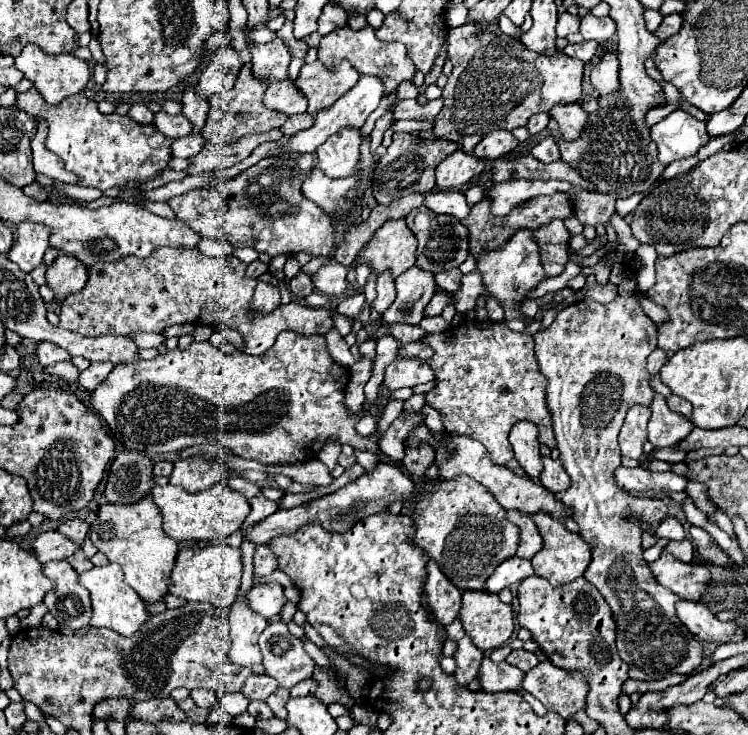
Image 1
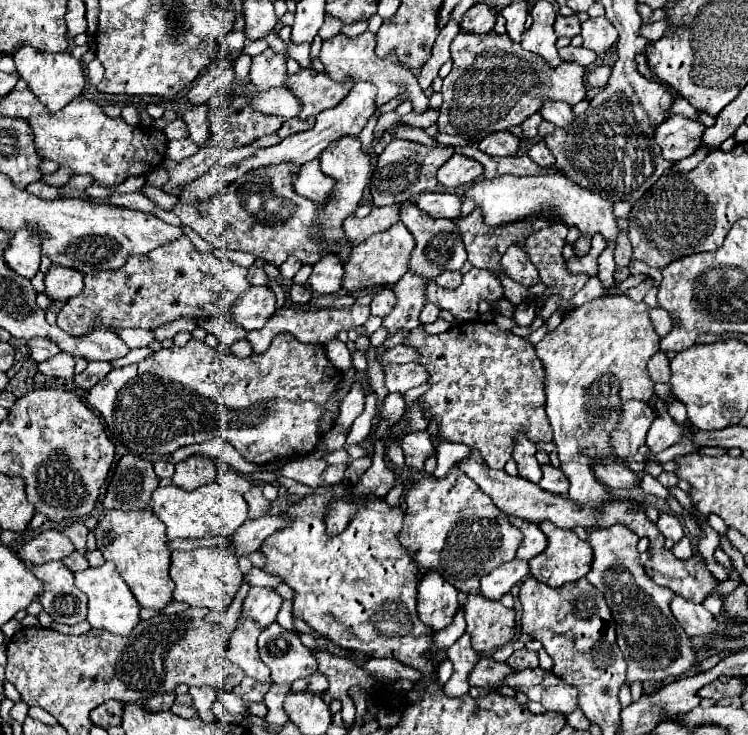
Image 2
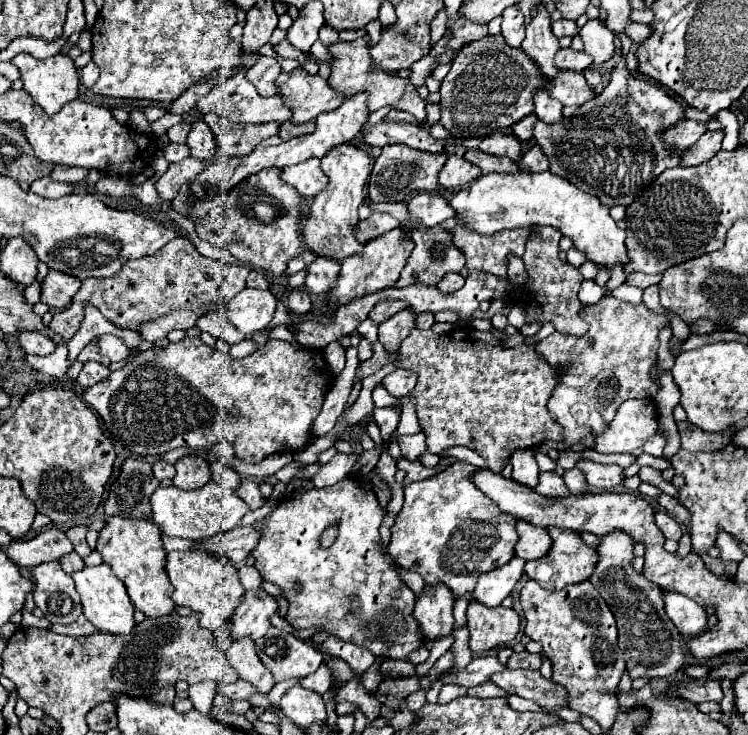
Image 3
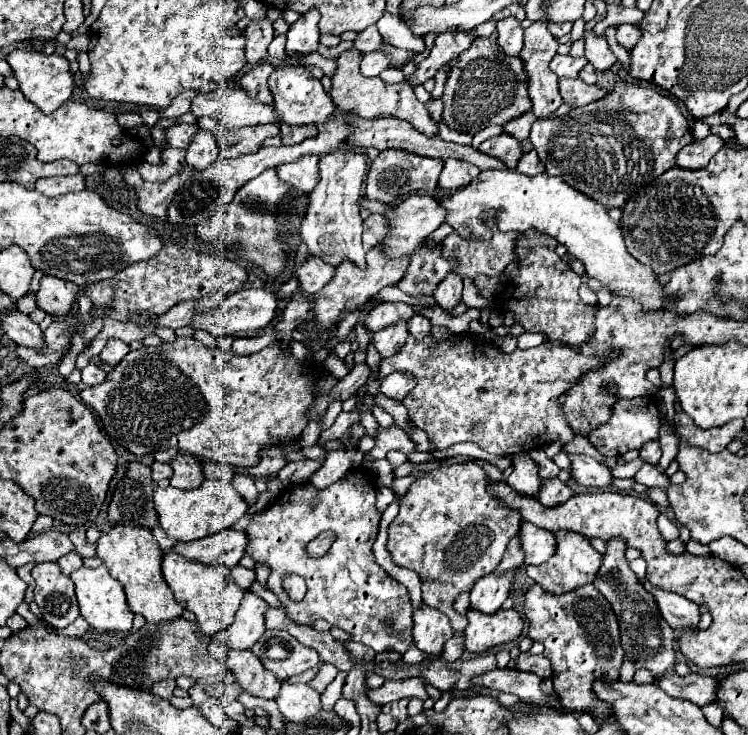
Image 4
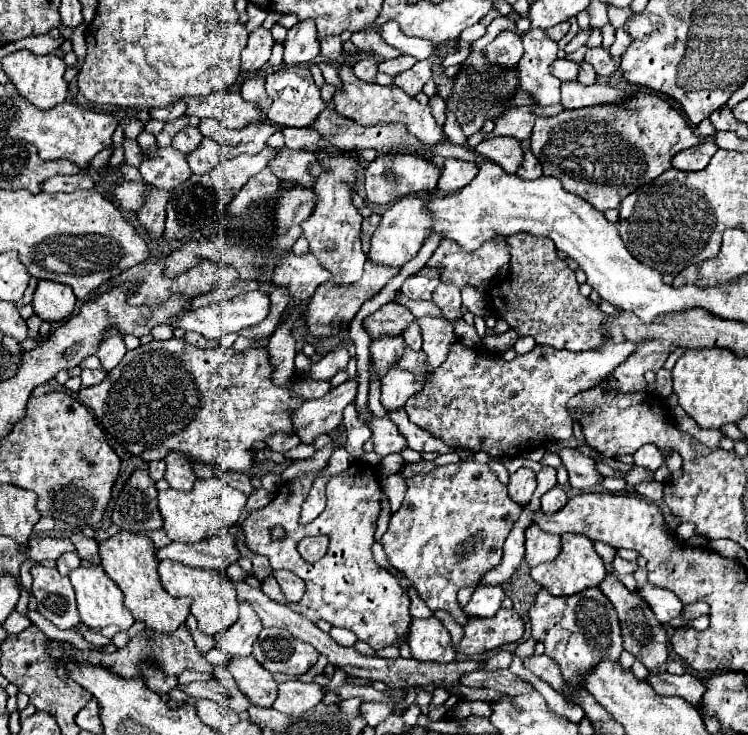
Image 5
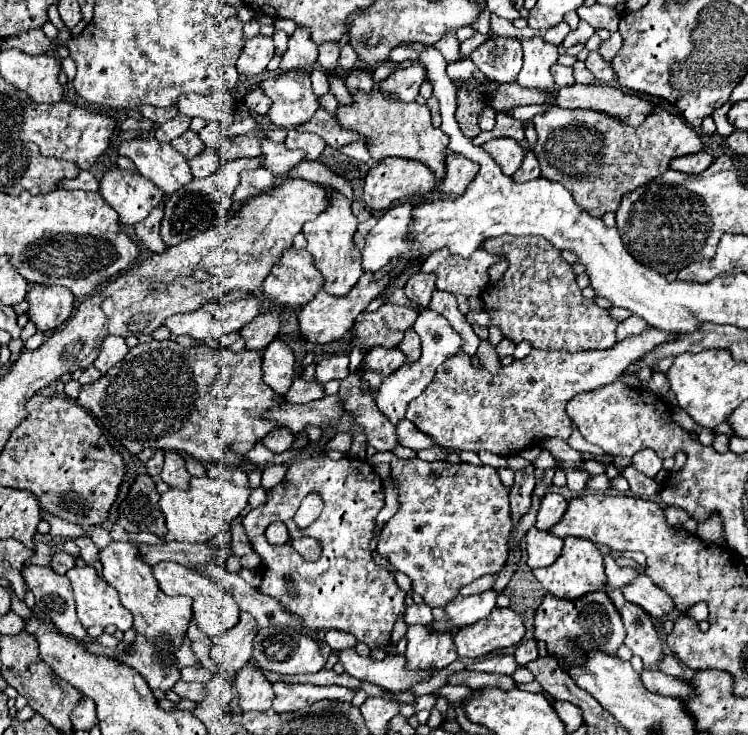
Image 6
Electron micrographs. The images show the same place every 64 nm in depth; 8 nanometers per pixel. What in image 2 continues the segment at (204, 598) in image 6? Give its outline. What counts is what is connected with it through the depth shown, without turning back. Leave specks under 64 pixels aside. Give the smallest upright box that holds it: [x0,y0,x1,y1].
[170,546,244,622]

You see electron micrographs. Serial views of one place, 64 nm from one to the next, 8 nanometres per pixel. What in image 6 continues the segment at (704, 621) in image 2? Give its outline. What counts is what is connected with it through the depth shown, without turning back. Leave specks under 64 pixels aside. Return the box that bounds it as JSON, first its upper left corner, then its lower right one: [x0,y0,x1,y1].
[622,574,674,620]

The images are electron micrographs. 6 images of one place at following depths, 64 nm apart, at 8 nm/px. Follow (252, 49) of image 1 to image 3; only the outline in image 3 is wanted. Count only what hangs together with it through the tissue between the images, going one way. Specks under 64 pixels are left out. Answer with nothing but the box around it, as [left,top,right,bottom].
[246,56,282,96]

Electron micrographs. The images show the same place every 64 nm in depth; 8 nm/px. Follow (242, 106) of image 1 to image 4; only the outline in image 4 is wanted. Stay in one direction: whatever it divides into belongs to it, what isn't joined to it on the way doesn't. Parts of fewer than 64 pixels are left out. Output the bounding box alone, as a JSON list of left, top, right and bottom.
[198,118,280,158]

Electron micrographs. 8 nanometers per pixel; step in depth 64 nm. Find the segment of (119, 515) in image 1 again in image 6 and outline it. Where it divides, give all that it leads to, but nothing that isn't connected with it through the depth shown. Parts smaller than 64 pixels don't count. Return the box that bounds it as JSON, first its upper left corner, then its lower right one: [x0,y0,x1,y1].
[100,540,192,690]

